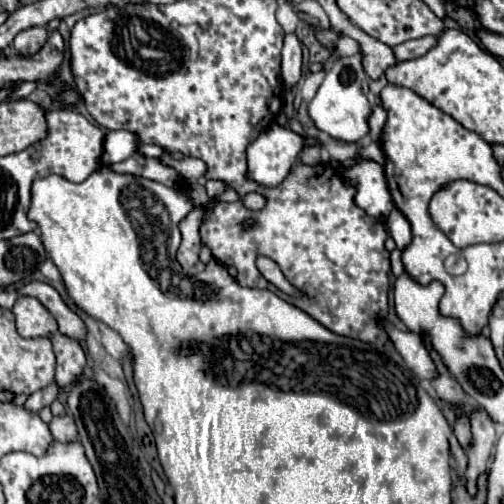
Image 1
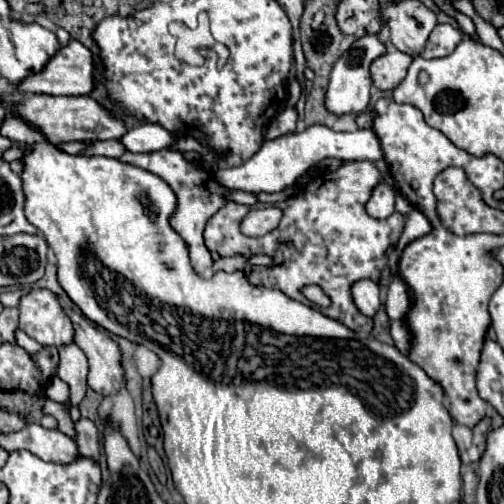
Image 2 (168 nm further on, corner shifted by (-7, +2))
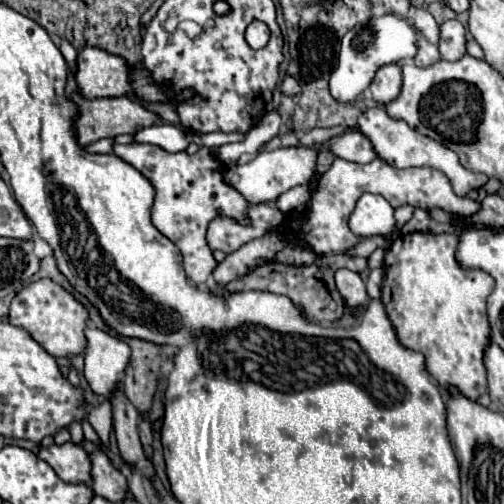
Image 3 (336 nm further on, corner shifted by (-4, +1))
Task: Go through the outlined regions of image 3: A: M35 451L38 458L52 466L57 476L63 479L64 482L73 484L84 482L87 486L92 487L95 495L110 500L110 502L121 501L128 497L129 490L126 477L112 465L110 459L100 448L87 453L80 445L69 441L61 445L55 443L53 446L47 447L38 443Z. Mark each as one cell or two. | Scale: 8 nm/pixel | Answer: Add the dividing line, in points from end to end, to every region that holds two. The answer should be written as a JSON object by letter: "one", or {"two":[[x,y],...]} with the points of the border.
{"A":{"two":[[89,453],[89,472],[92,486]]}}

